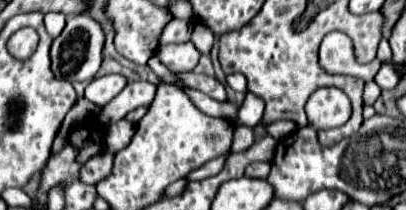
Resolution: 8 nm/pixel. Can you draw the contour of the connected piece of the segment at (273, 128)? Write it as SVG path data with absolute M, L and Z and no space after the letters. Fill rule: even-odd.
M289 120L276 121L267 127L267 133L275 139L279 139L290 134L295 127L295 123Z

